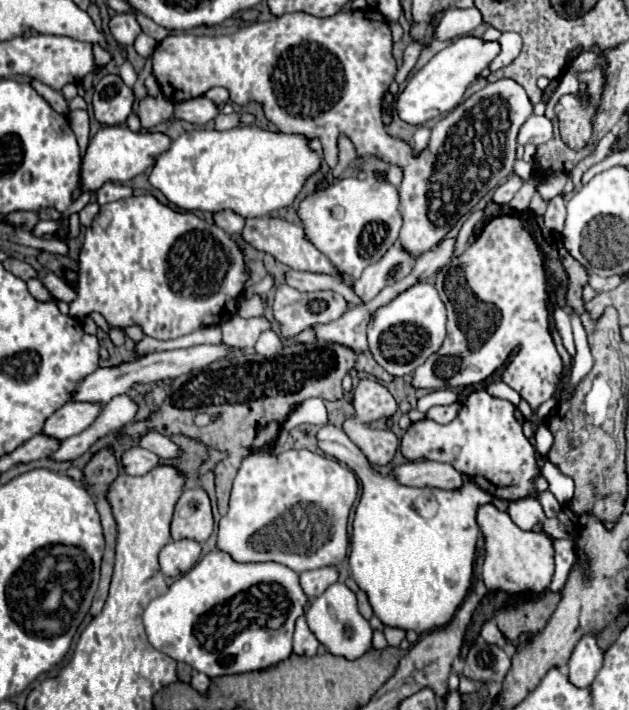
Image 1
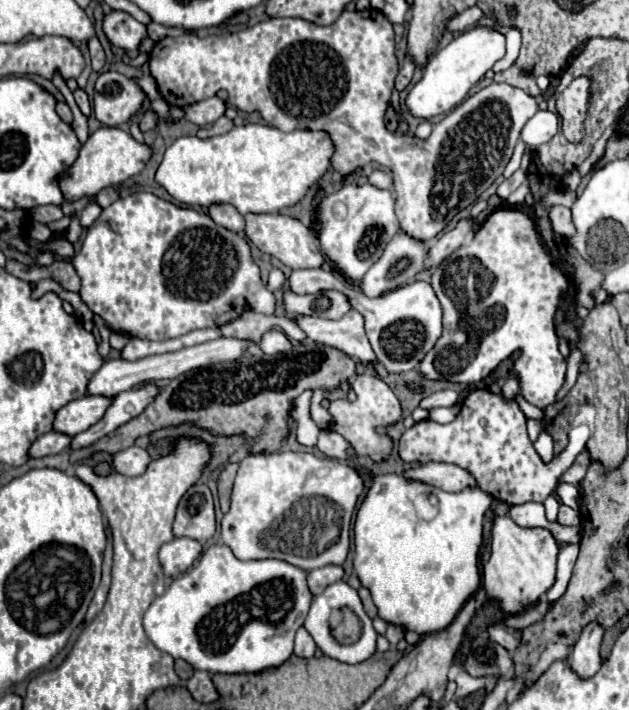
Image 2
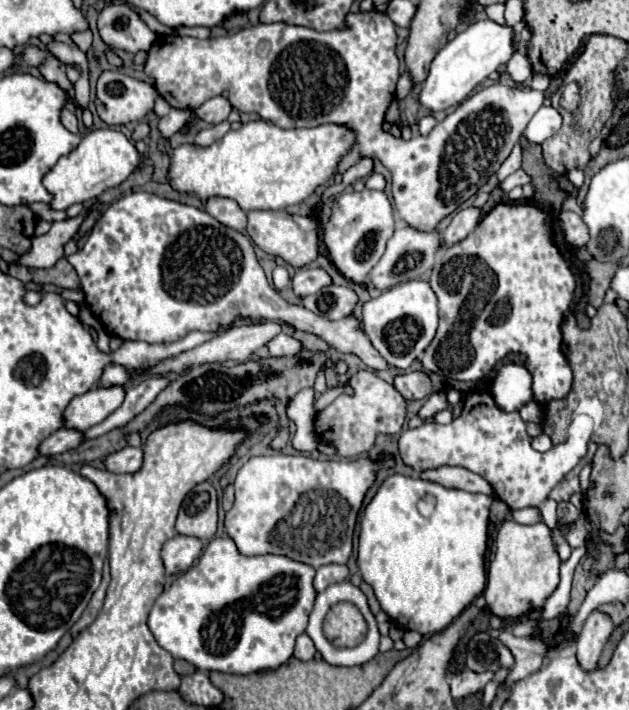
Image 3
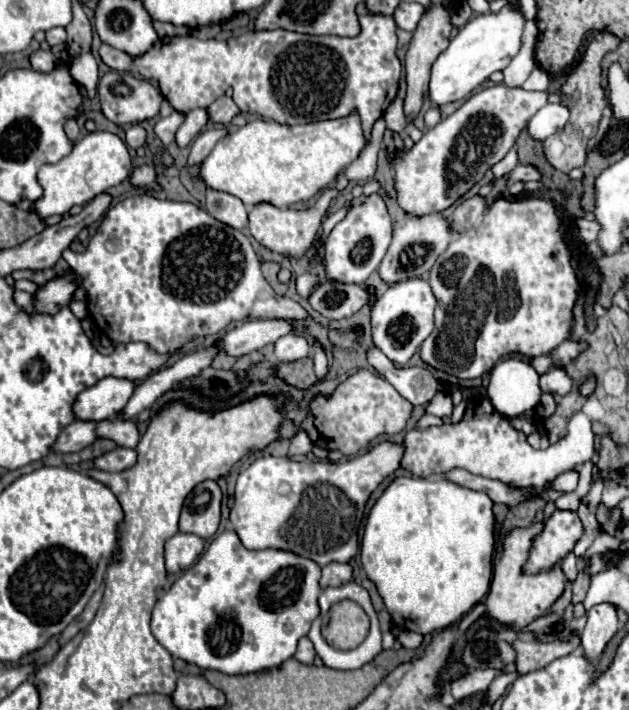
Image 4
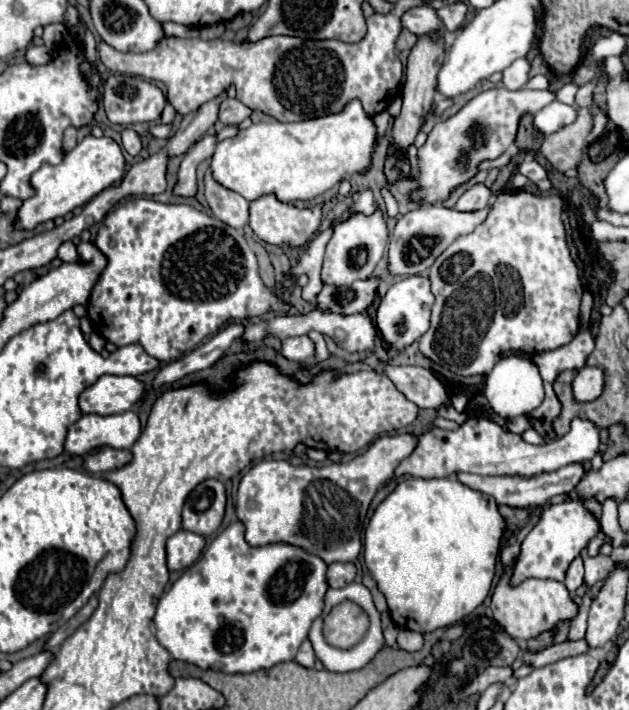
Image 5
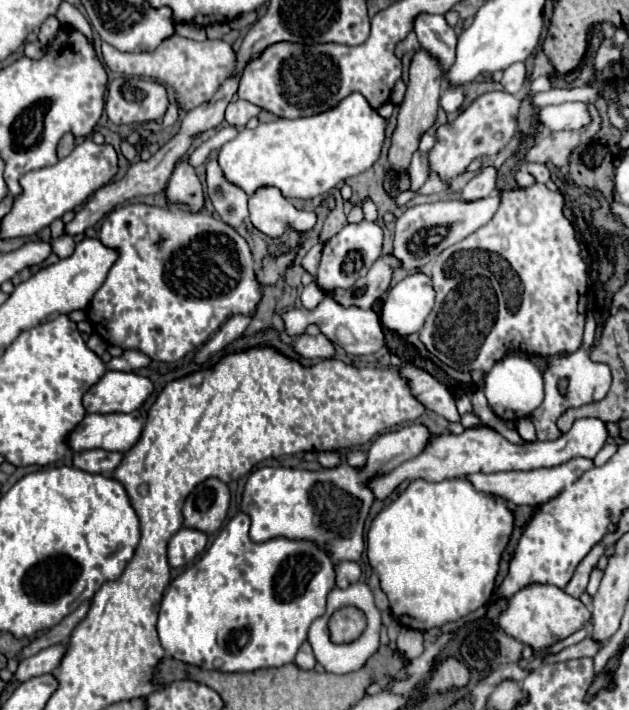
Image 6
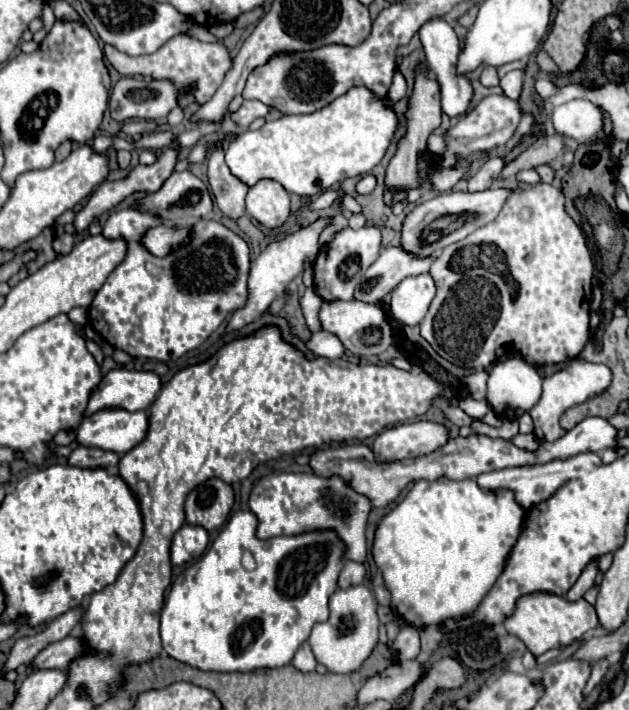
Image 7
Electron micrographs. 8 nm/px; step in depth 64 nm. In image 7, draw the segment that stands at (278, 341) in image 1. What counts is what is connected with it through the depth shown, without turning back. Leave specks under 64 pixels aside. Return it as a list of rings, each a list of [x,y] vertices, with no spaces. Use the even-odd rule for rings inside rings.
[[[324,330],[312,334],[310,340],[306,342],[306,348],[308,348],[314,356],[324,356],[324,358],[330,358],[330,360],[340,358],[340,356],[344,354],[342,342],[340,342],[336,336],[332,336],[330,332],[324,332]]]

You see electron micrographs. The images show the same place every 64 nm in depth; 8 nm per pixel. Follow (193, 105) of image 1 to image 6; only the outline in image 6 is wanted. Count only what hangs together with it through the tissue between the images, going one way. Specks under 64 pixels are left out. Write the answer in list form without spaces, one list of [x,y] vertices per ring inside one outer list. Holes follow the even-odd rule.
[[[236,100],[236,102],[230,102],[230,104],[228,104],[224,118],[226,118],[228,124],[232,124],[232,126],[236,126],[236,128],[244,128],[250,118],[258,116],[258,112],[260,112],[258,106],[250,104],[250,102],[246,102],[246,100]]]

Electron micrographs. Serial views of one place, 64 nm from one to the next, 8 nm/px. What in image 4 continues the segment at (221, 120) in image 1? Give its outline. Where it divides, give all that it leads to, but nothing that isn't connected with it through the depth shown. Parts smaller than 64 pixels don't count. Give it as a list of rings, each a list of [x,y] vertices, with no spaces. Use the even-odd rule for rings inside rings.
[[[224,126],[224,128],[202,130],[202,132],[198,134],[198,138],[194,140],[194,144],[192,144],[190,158],[188,158],[188,166],[194,166],[194,164],[198,164],[200,160],[204,160],[204,158],[212,152],[214,144],[216,144],[220,138],[224,138],[224,136],[226,136],[226,132],[228,132],[228,128],[226,128],[226,126]]]

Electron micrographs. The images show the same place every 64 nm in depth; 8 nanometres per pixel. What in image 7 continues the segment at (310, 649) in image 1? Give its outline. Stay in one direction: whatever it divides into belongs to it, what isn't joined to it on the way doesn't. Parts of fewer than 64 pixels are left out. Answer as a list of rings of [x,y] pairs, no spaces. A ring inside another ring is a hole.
[[[304,642],[304,644],[298,648],[298,652],[294,654],[292,664],[294,664],[300,672],[312,672],[312,670],[316,668],[316,658],[314,658],[308,642]]]

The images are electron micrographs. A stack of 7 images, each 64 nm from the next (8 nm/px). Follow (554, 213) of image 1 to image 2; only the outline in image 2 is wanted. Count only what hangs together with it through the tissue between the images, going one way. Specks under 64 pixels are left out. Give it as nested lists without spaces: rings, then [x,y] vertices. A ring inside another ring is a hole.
[[[552,206],[548,212],[552,229],[562,236],[572,236],[574,234],[574,226],[572,226],[572,216],[570,210],[566,206]]]

